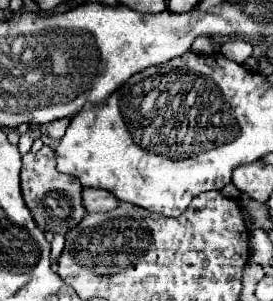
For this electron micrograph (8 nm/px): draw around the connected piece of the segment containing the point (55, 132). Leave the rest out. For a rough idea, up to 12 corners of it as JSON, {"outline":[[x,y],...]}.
{"outline":[[71,119],[45,123],[41,135],[61,139]]}

